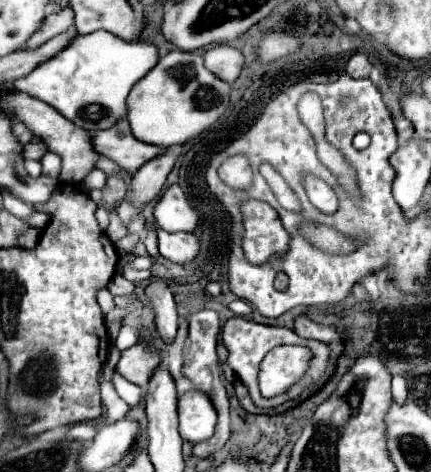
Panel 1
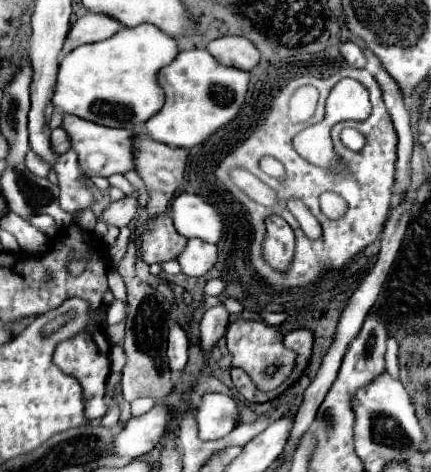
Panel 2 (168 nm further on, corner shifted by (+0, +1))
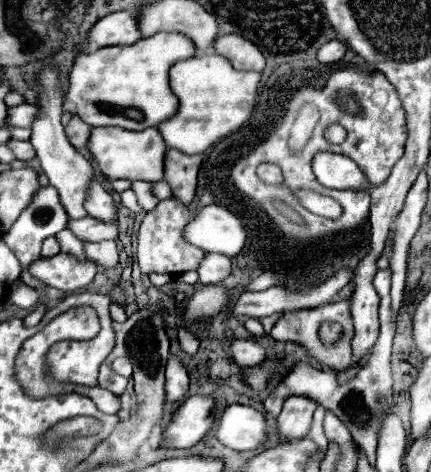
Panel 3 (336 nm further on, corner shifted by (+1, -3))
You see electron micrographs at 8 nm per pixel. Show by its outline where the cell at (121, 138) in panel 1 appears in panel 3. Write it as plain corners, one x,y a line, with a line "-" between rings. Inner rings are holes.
168,149
164,181
172,187
176,199
184,199
186,205
192,203
198,185
198,171
204,155
184,155
182,151

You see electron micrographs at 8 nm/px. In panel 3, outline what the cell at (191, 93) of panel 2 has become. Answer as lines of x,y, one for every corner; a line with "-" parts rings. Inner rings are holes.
200,53
190,59
178,61
170,69
170,87
180,99
180,111
158,125
168,147
184,151
188,155
204,153
208,147
238,131
250,117
258,103
260,73
238,71
228,59
218,53

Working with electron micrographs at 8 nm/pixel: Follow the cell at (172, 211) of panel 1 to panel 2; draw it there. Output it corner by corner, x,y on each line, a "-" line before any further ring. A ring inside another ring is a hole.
179,193
171,201
171,219
175,229
183,237
199,237
207,243
217,243
221,239
221,215
203,197
193,193

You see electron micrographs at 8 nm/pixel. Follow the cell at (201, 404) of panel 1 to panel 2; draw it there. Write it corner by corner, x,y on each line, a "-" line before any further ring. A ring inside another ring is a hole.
207,393
199,399
195,421
197,433
203,441
213,441
225,437
237,423
239,409
237,403
221,393

